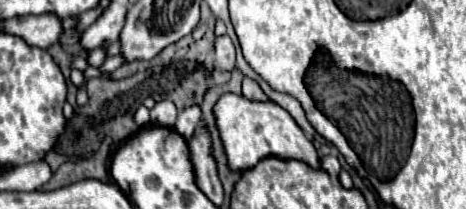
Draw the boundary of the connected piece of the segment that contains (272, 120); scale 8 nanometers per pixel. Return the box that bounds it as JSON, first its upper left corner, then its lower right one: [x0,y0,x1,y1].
[214,94,320,170]

